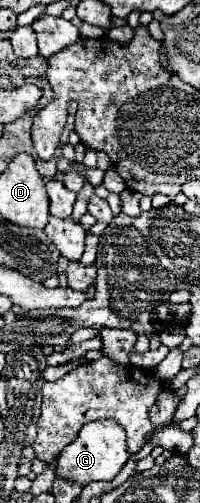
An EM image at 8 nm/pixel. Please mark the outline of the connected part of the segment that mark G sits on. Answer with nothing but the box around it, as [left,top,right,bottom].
[57,421,129,485]

